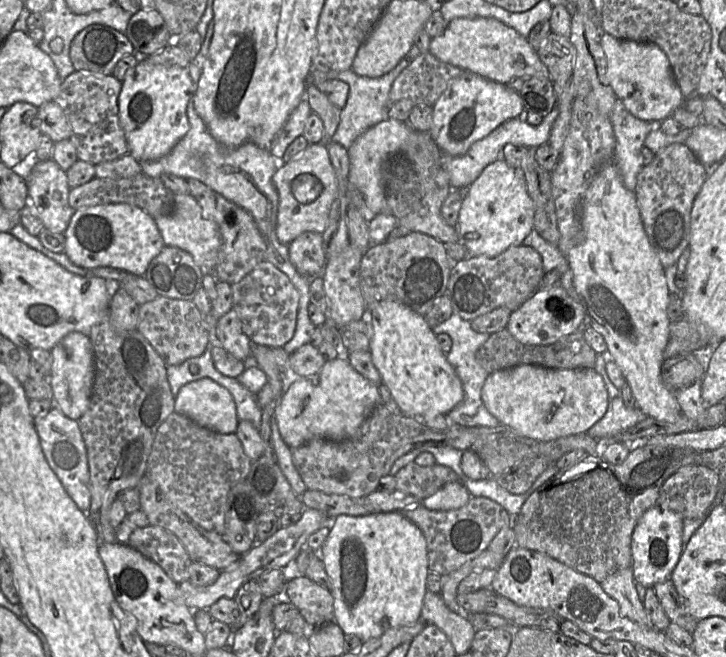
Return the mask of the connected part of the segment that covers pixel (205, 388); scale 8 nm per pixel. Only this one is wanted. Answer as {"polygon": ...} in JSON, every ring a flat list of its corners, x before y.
{"polygon":[[210,378,183,385,175,396,174,412,221,434,235,433,239,422,232,395]]}

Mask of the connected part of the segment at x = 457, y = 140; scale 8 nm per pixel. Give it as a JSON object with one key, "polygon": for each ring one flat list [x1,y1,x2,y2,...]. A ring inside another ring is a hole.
{"polygon":[[466,70,449,81,432,107,429,134,443,155,449,157,465,154,474,142,484,138,507,120,519,116,524,110,519,91,509,84]]}

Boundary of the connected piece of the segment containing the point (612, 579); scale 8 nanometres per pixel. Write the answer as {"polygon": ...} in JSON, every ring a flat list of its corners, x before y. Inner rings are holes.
{"polygon":[[632,565,607,577,601,586,619,604,624,617,643,627,653,627,643,603,638,597]]}

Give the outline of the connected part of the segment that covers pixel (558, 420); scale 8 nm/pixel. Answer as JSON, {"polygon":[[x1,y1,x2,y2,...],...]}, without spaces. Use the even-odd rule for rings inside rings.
{"polygon":[[529,364,488,374,481,398,500,425,539,441,586,433,605,415,610,401,603,378,595,369,548,369]]}

